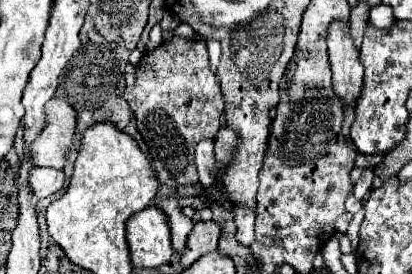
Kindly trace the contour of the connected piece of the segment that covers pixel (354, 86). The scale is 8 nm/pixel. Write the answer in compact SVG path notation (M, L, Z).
M331 23L327 45L333 71L333 89L351 105L357 101L363 87L363 65L359 63L359 51L347 33L345 23Z

